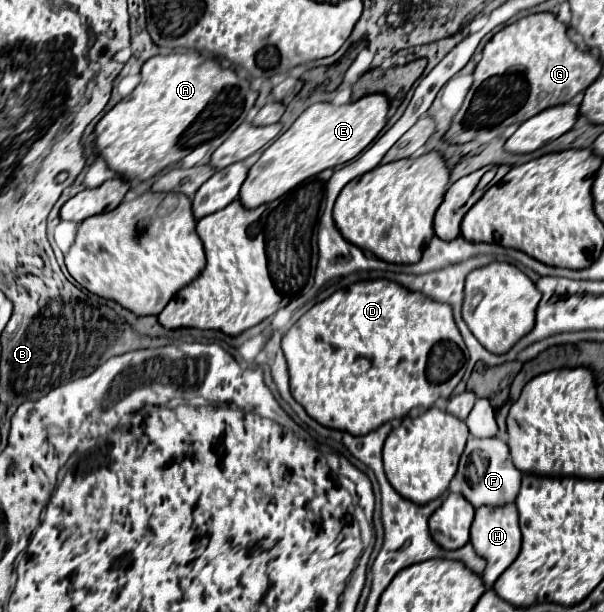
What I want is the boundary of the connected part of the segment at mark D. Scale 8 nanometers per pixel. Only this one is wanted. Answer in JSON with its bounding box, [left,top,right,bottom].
[282,279,468,435]

